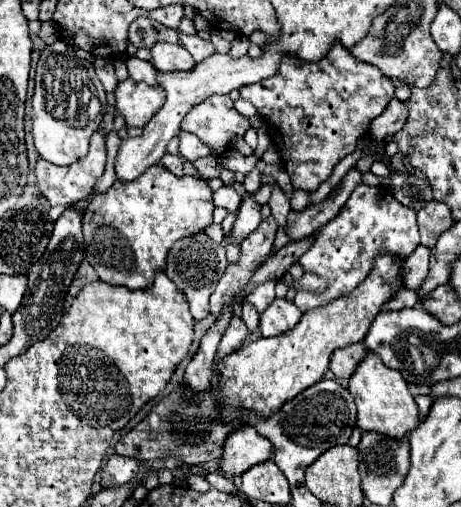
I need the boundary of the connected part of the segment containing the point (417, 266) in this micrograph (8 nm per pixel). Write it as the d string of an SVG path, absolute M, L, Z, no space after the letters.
M421 245L405 261L405 265L403 265L403 283L405 283L407 289L419 289L419 285L425 281L425 277L429 273L429 255L431 255L431 249Z

